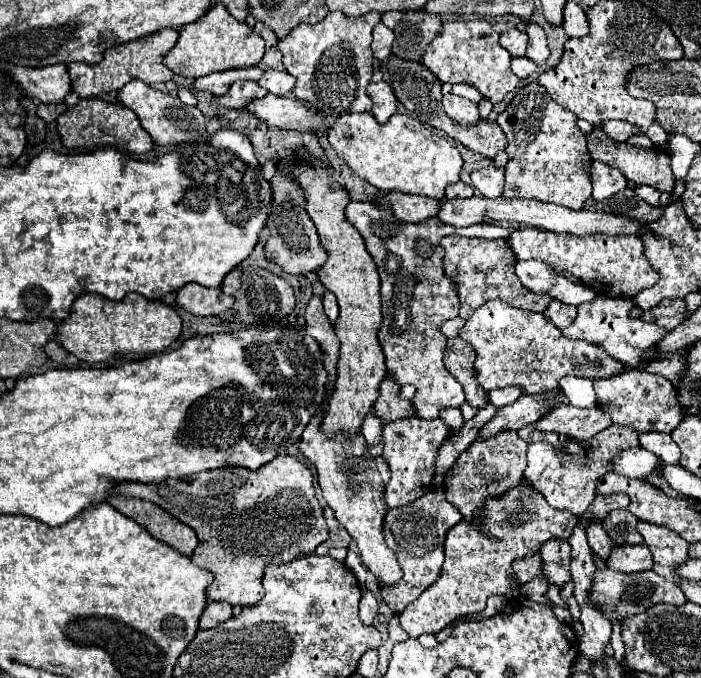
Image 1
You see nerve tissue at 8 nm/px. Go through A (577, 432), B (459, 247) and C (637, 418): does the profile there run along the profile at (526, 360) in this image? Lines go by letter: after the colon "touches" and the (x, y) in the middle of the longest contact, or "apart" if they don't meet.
A: touches (556, 407)
B: touches (507, 303)
C: touches (611, 376)

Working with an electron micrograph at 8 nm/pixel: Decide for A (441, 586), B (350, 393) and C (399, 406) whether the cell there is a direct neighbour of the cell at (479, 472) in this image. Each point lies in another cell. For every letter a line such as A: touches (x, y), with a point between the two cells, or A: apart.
A: touches (493, 496)
B: apart
C: apart

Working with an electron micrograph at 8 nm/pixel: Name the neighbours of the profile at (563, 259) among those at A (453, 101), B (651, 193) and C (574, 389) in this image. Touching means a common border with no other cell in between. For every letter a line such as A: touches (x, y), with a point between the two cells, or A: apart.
A: apart
B: apart
C: apart

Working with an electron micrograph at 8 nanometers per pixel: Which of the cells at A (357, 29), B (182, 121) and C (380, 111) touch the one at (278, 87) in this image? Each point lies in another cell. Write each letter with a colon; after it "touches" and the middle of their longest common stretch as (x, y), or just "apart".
A: touches (293, 77)
B: apart
C: apart

